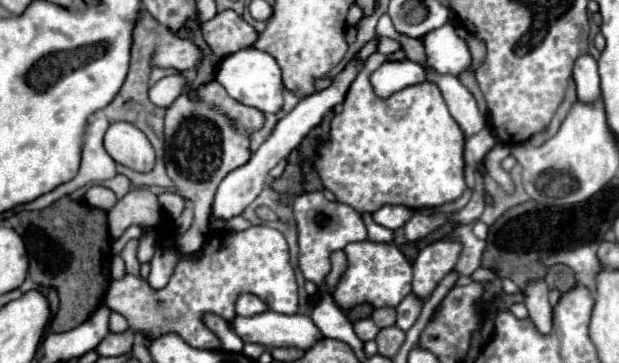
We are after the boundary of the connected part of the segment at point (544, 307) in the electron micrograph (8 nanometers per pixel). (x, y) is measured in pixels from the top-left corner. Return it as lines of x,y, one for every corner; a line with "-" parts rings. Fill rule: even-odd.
535,281
525,289
525,305
529,309
529,319
535,323
539,333
551,333
553,329
553,309
547,301
547,285
543,281

